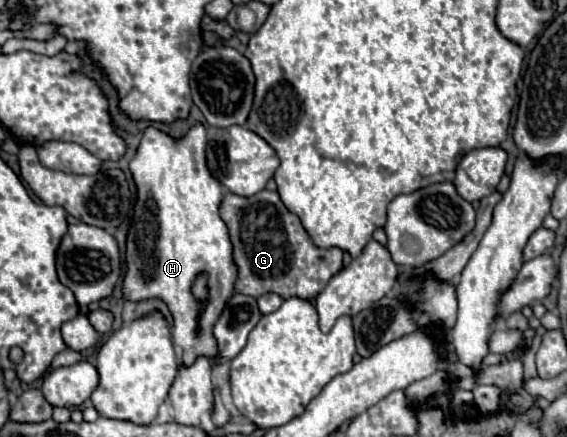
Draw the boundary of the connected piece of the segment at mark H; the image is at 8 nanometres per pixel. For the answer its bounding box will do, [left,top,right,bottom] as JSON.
[122,122,236,366]

